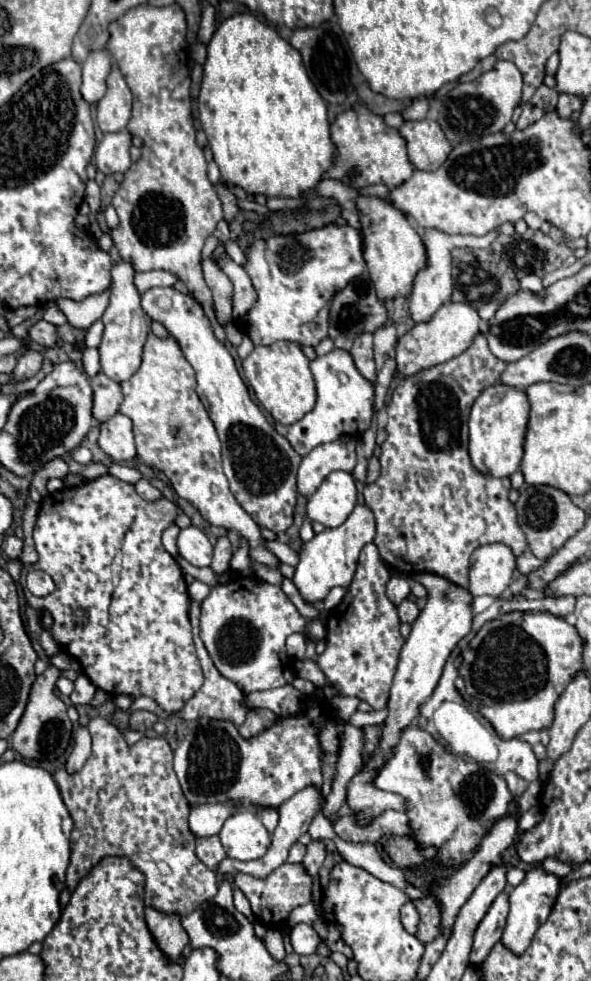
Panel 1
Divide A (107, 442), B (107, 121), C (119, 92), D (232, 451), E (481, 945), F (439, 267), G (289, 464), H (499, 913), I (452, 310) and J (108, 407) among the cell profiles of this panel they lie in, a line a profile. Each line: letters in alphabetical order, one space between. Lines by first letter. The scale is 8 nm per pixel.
A
B C
D G
E H
F
I
J

